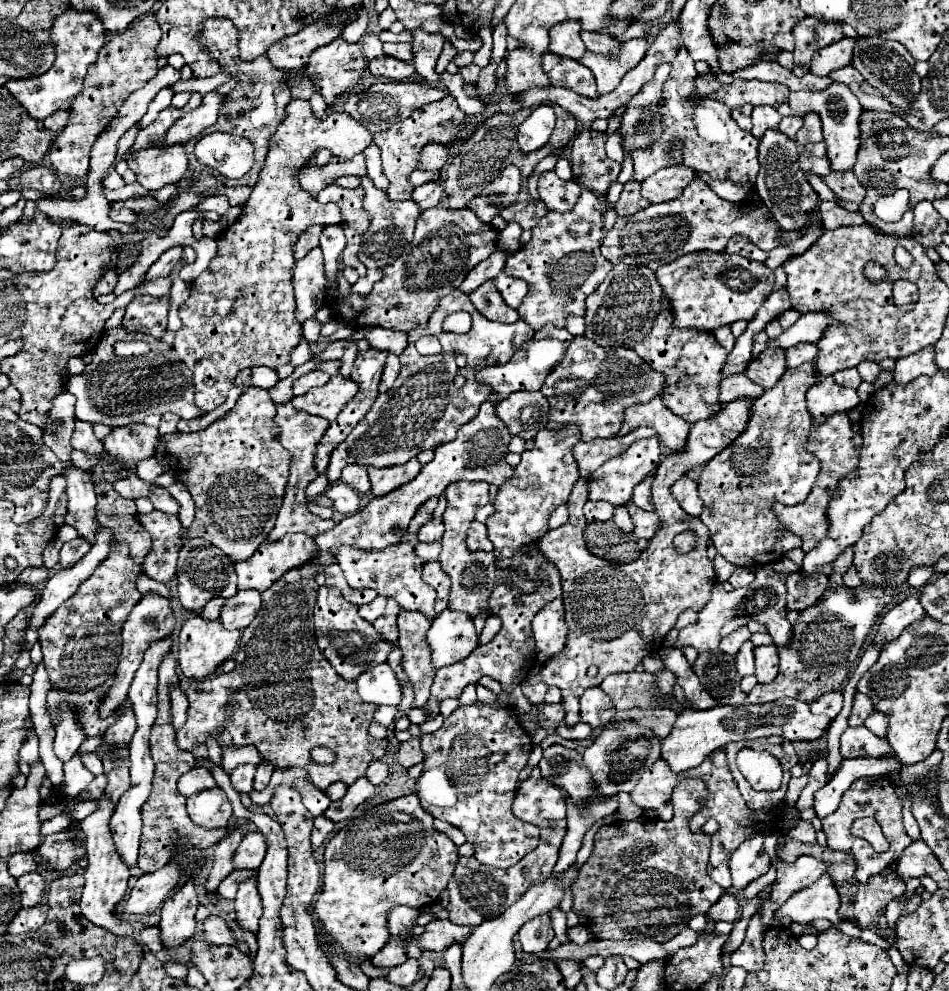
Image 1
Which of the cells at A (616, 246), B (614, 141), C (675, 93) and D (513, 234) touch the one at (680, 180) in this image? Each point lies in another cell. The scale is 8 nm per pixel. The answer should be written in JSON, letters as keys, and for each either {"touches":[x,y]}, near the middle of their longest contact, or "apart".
{"A":{"touches":[677,196]},"B":"apart","C":{"touches":[656,171]},"D":"apart"}

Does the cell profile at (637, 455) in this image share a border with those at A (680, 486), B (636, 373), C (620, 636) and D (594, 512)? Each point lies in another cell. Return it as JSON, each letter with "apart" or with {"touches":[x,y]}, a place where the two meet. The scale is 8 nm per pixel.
{"A":"apart","B":"apart","C":{"touches":[587,489]},"D":{"touches":[602,500]}}

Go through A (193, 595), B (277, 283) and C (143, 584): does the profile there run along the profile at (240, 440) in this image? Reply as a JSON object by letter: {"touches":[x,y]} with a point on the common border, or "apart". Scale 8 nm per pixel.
{"A":{"touches":[204,540]},"B":{"touches":[239,370]},"C":{"touches":[153,578]}}

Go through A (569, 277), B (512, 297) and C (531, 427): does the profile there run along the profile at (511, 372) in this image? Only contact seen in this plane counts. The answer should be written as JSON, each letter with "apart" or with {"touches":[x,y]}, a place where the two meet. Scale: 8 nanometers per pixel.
{"A":{"touches":[550,324]},"B":"apart","C":{"touches":[519,390]}}

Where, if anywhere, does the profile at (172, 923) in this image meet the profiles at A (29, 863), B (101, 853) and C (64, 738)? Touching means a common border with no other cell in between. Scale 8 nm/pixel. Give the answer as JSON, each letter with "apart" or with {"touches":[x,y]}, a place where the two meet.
{"A":"apart","B":"apart","C":"apart"}

